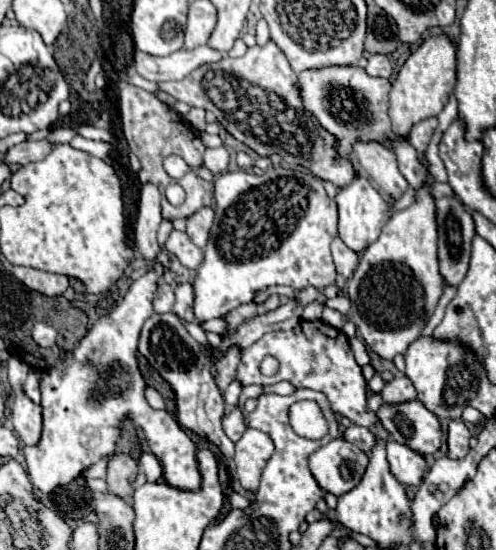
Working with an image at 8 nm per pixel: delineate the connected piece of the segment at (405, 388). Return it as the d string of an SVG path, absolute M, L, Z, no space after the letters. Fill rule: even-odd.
M394 377L392 381L388 381L382 389L382 399L386 405L400 405L406 401L414 401L416 393L414 393L414 385L410 383L408 377Z

